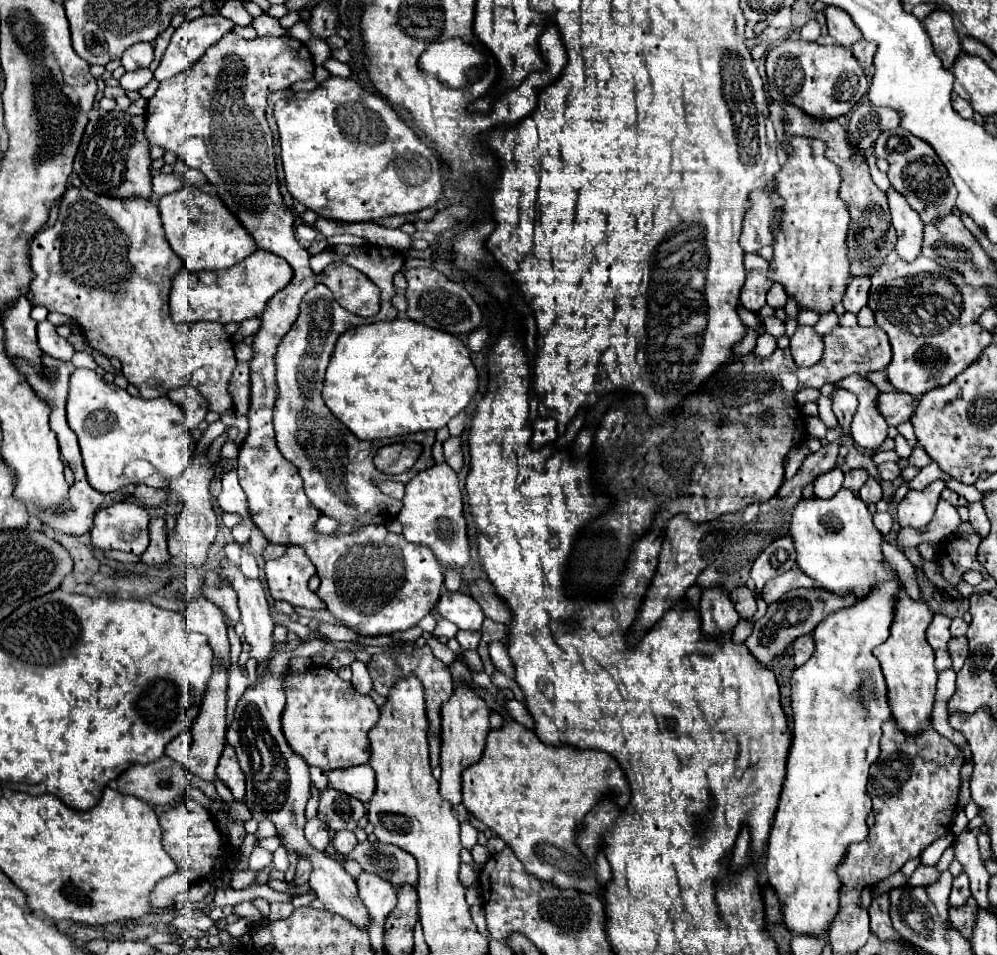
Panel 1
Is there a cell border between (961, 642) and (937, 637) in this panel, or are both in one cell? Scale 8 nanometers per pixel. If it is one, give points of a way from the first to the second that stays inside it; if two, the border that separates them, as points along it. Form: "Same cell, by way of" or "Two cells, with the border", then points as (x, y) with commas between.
Two cells, with the border (951, 637), (951, 640), (948, 642), (947, 647), (953, 662), (952, 667)

